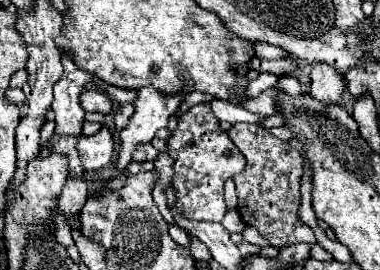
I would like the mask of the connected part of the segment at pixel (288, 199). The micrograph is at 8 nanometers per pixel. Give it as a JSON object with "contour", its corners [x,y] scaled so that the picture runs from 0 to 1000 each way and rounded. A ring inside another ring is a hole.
{"contour":[[[618,459],[603,489],[603,511],[629,548],[629,563],[650,585],[650,615],[634,644],[613,659],[629,733],[629,793],[645,830],[671,837],[682,867],[713,911],[755,911],[755,904],[829,904],[824,852],[792,822],[782,778],[792,756],[787,674],[797,652],[797,585],[766,548],[761,526],[739,526],[718,511],[697,474],[676,459]]]}

